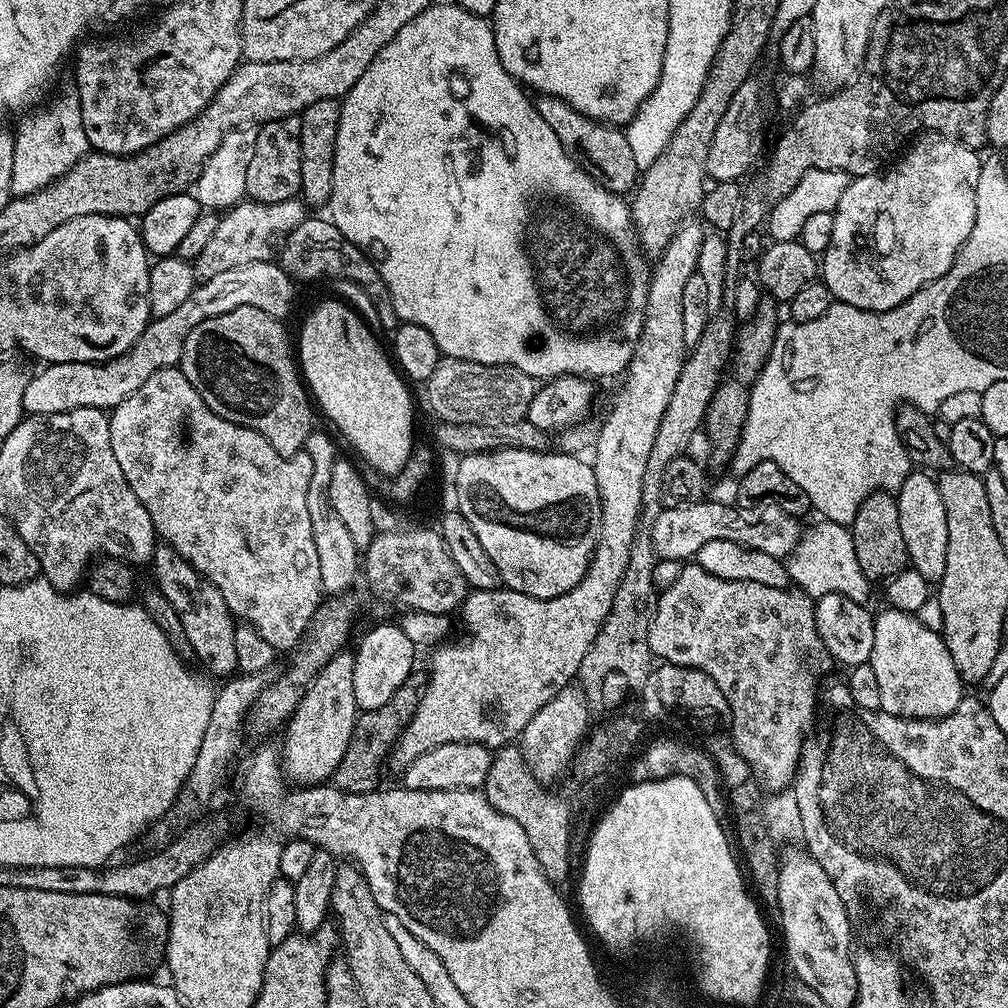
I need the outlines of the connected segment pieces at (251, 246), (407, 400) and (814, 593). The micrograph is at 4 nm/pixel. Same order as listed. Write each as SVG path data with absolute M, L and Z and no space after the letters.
M245 198L233 208L227 209L220 216L218 230L214 230L210 242L194 261L197 281L203 282L224 273L225 270L234 270L234 266L272 260L277 245L305 220L304 211L306 205L300 198L269 204Z
M324 300L305 318L300 328L300 344L298 340L298 367L319 411L321 408L325 418L332 420L333 426L348 439L349 446L364 459L363 463L367 467L381 476L393 476L406 466L414 447L412 423L416 420L412 413L412 396L407 388L409 385L385 345L383 348L376 341L375 334L364 325L363 318L354 309L347 308L340 300Z
M817 519L813 528L805 527L794 550L786 557L788 576L793 585L807 596L817 598L828 594L845 595L854 602L864 604L868 599L870 581L858 566L858 554L854 554L851 531L833 520Z

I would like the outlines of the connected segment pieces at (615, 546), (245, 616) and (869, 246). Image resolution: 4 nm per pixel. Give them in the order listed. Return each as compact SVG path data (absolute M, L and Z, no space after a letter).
M689 218L678 226L678 230L674 234L674 238L670 238L670 242L666 246L666 250L661 252L658 259L651 265L650 275L648 278L648 297L646 298L646 310L644 311L644 325L642 326L642 334L638 338L638 342L632 349L632 361L622 373L622 381L624 385L620 388L620 393L616 396L616 401L612 404L612 413L604 420L604 425L599 425L594 441L594 453L596 457L591 457L590 463L594 470L594 478L598 486L598 498L600 499L600 533L598 534L598 542L596 543L596 553L592 556L591 562L588 563L586 574L578 582L578 586L574 586L566 594L555 596L554 598L546 598L539 600L533 596L527 596L521 592L514 592L510 588L498 587L490 590L472 590L469 591L464 603L460 605L459 615L464 615L464 624L468 627L468 632L472 637L469 640L460 640L457 644L445 643L443 646L437 647L431 653L432 656L432 673L428 676L428 685L425 686L424 692L419 693L416 712L408 725L400 733L396 740L396 745L392 747L392 755L388 757L386 764L390 769L397 768L403 770L410 766L410 762L414 762L414 758L418 758L422 754L426 754L426 750L434 750L434 746L442 746L450 742L462 742L463 744L483 744L489 750L495 750L511 745L513 741L520 737L522 730L526 730L526 722L530 722L530 718L534 718L534 714L538 714L538 710L542 710L542 706L546 706L546 702L550 702L550 698L554 698L554 694L558 694L558 690L569 687L577 679L577 672L582 663L582 658L586 652L590 650L591 644L595 640L600 627L603 625L604 619L610 614L610 608L613 605L614 594L618 591L619 583L623 581L623 574L630 562L630 546L634 540L636 533L636 523L639 520L642 504L642 476L645 473L646 458L649 457L650 448L654 445L654 438L658 432L659 422L662 421L662 414L669 405L670 394L674 391L674 384L678 380L679 372L683 368L686 357L686 345L682 338L682 293L686 282L690 282L690 278L696 275L696 266L698 264L698 250L702 250L702 242L706 235L706 228L699 219Z
M179 367L163 368L146 382L142 382L144 396L152 386L154 396L160 390L162 402L172 402L180 398L178 392L182 388L184 402L190 402L190 410L194 410L192 420L196 416L196 428L192 430L192 446L178 446L176 428L160 428L160 466L148 466L148 446L140 444L140 406L142 394L130 394L118 407L111 409L108 416L110 426L110 446L114 450L114 458L118 458L118 466L122 466L122 474L126 474L126 482L130 482L130 490L138 494L138 502L146 506L146 514L150 514L150 522L154 522L157 537L168 544L186 562L194 566L209 580L226 598L226 606L237 621L251 625L262 639L272 646L277 653L295 649L303 640L309 624L316 617L322 603L322 589L318 574L318 550L314 547L314 533L310 530L310 514L306 511L306 493L310 491L310 474L314 474L314 462L310 462L310 454L301 450L293 456L283 456L254 430L246 426L238 426L210 410L206 402L198 402L198 390L186 382Z
M924 132L916 142L917 144L908 153L905 151L899 157L900 161L897 159L895 162L889 163L879 172L871 172L865 176L849 179L846 194L842 194L842 202L838 202L834 213L834 238L830 238L830 246L822 253L822 283L827 286L833 301L849 304L867 312L890 310L894 306L906 302L914 294L918 294L918 290L922 290L927 284L933 284L938 278L942 278L942 274L946 274L946 270L950 270L950 266L954 266L956 255L962 250L966 238L970 238L976 221L976 195L978 194L978 174L982 163L981 153L940 132Z

